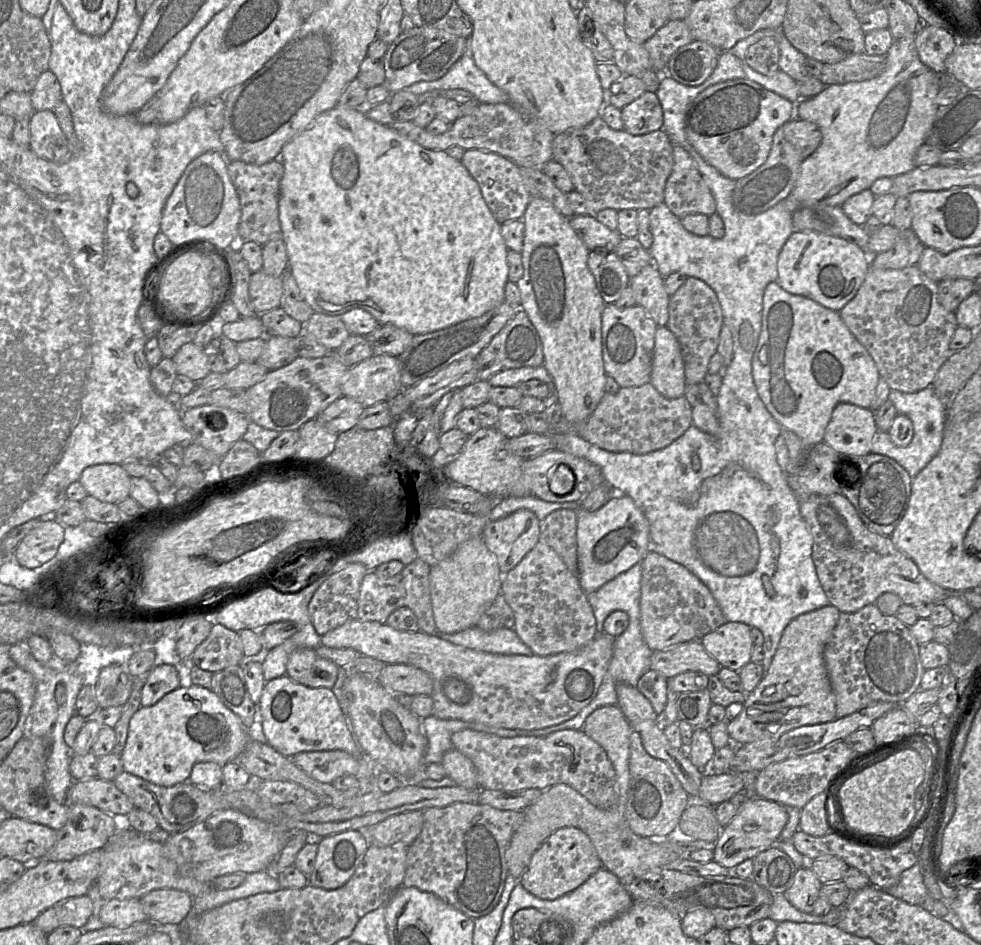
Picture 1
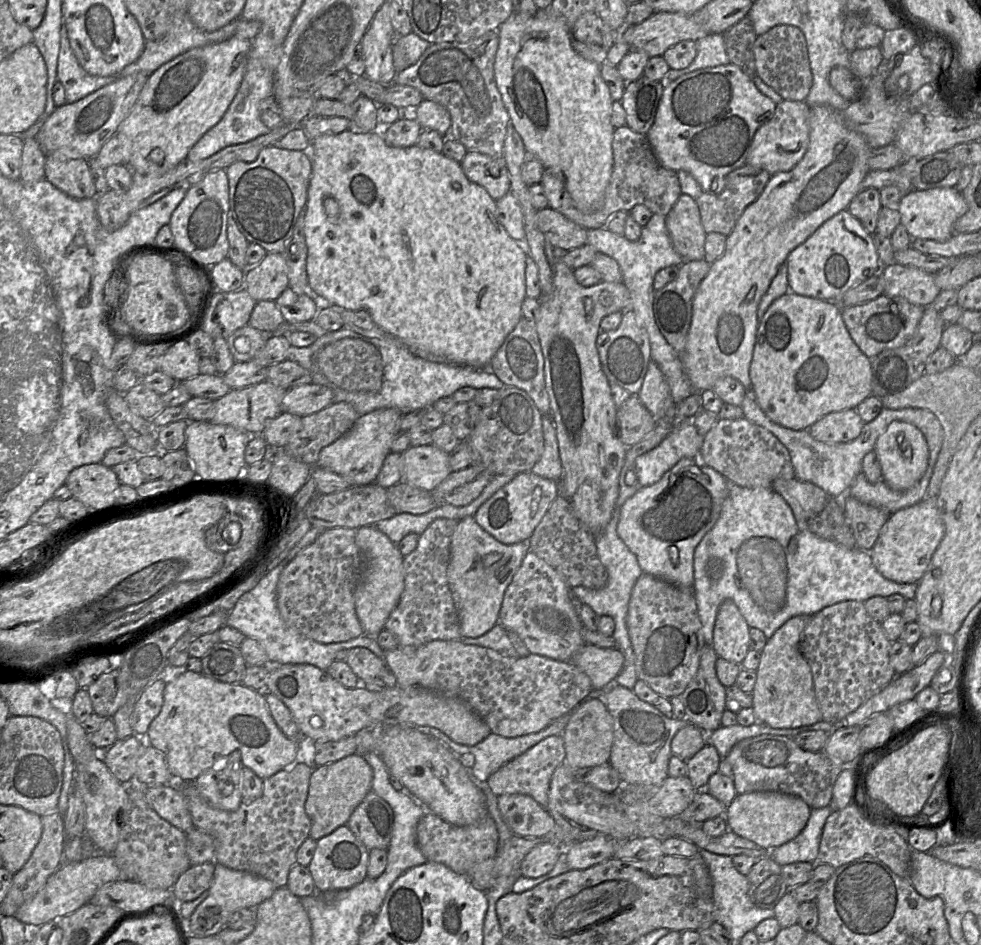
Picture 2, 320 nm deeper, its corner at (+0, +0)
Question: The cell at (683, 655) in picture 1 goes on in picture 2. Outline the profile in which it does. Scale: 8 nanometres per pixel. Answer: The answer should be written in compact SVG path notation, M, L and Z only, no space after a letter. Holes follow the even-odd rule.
M585 644L571 662L587 674L593 689L606 690L615 683L615 678L623 668L624 659L624 655L617 648Z

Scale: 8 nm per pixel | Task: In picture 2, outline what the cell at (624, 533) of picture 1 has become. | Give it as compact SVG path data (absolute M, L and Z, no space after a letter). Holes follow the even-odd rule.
M683 458L668 470L662 478L653 485L641 487L632 497L627 499L621 508L617 533L628 548L636 555L639 565L644 573L666 580L683 588L692 588L694 584L694 551L704 535L712 529L719 518L723 501L728 494L728 481L715 469L703 464L698 458Z

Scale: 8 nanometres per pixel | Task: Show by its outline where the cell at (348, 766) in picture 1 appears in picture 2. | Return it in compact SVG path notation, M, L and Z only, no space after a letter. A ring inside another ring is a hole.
M186 671L166 683L161 711L150 723L147 736L151 746L163 753L172 776L184 782L194 782L200 774L212 769L217 761L224 761L224 757L233 752L239 752L242 764L264 780L289 768L298 751L298 744L288 739L276 725L259 691L242 684L217 681L193 671Z

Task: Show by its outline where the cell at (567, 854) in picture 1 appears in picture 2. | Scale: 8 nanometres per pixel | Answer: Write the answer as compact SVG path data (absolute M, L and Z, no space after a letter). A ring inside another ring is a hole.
M545 841L532 848L521 864L521 875L538 878L550 872L561 855L562 850L551 841Z

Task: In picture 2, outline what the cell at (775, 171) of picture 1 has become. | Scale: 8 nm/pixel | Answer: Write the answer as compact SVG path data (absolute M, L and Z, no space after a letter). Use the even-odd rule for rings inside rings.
M745 164L725 177L725 187L721 193L702 193L695 201L699 208L704 231L706 233L717 232L728 236L744 210L760 196L771 176L766 170Z

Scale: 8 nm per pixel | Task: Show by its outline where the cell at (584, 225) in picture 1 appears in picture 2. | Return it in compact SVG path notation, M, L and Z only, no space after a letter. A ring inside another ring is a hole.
M552 208L538 210L539 229L559 252L587 244L587 230Z

